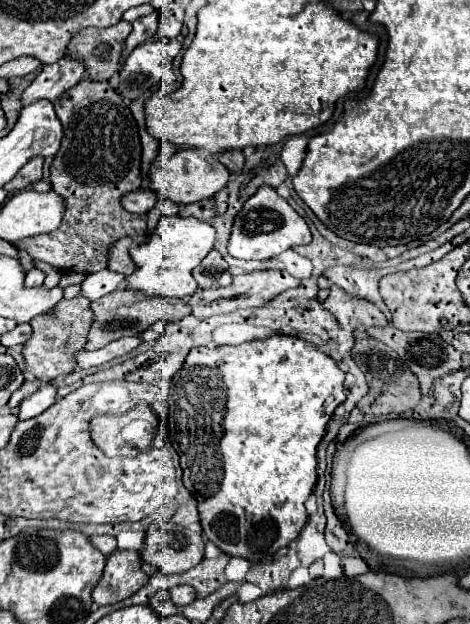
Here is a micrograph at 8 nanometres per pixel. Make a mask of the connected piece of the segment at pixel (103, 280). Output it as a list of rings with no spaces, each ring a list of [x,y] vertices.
[[[109,269],[91,273],[91,275],[85,277],[85,281],[83,281],[83,285],[81,285],[81,287],[83,287],[83,289],[81,289],[81,295],[85,295],[85,297],[91,299],[91,301],[97,301],[99,297],[113,293],[123,279],[125,279],[125,277],[123,277],[121,273],[113,273],[113,271],[109,271]]]

